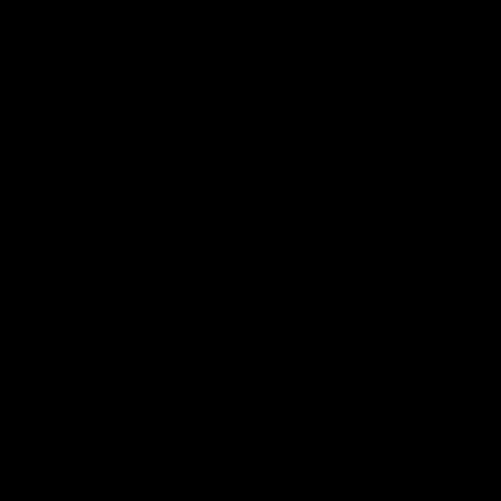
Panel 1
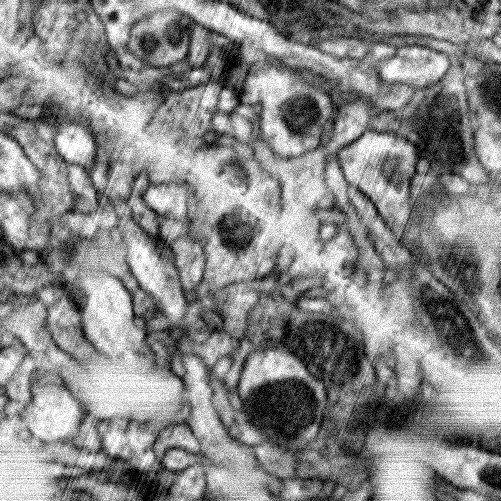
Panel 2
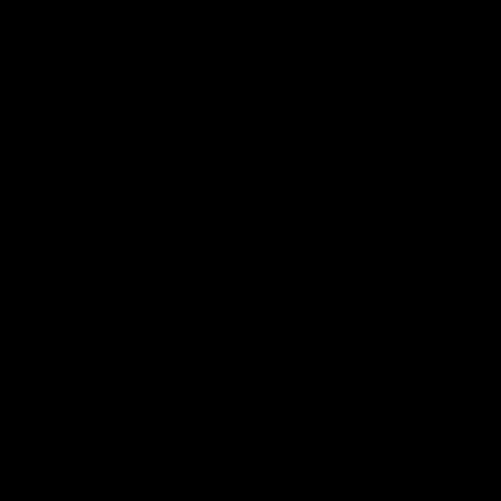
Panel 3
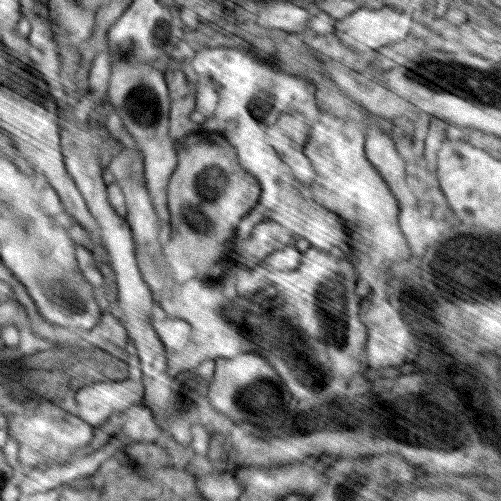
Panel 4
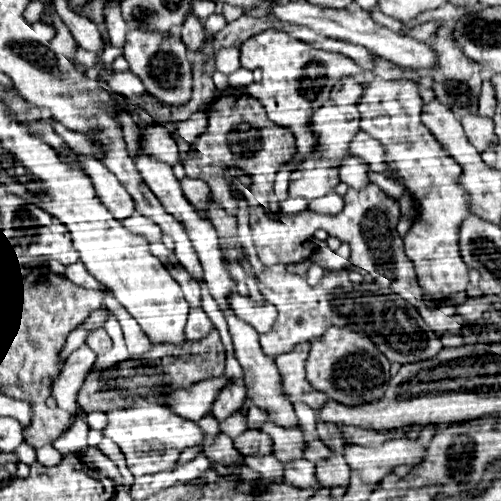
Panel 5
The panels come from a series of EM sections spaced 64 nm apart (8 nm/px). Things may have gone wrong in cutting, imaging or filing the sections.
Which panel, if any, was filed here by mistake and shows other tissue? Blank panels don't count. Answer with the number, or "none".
none

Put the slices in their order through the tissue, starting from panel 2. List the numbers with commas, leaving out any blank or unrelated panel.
2, 5, 4

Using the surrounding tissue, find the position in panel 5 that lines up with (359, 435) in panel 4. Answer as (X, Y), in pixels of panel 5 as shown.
(462, 396)

